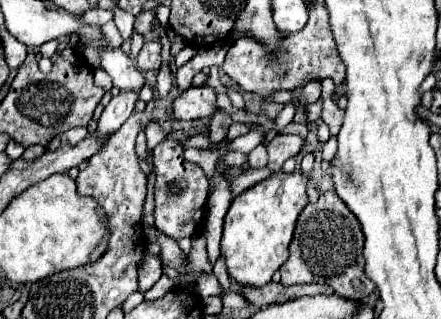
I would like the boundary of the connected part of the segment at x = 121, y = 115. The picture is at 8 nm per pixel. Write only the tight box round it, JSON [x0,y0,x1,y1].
[93,92,137,138]

